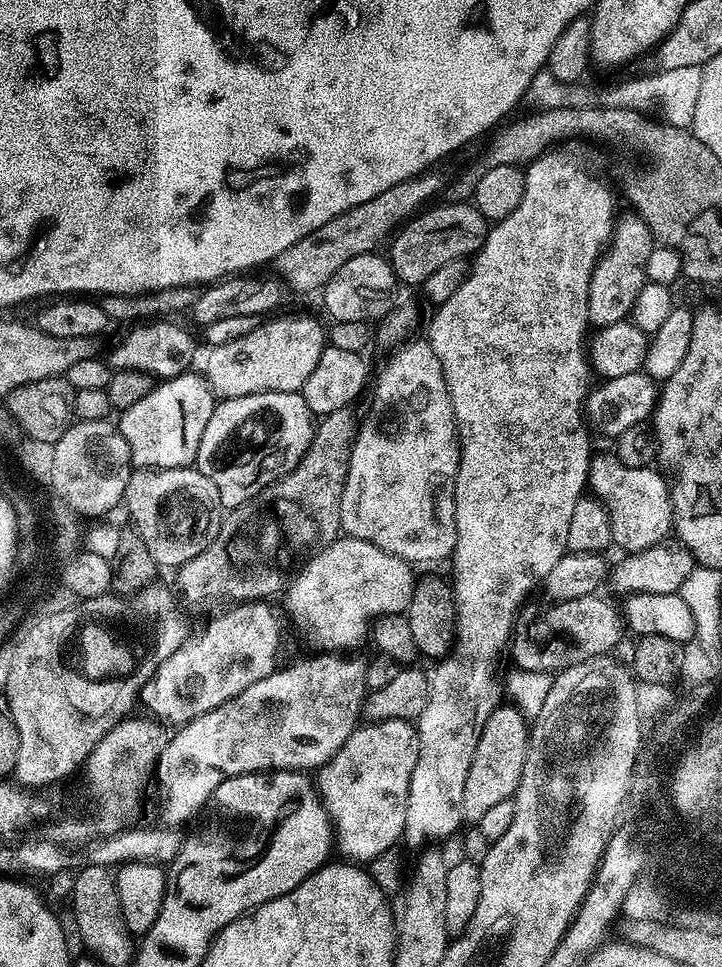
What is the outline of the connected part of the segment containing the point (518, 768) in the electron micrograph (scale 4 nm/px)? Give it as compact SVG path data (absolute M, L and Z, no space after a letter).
M497 706L490 718L486 718L484 728L480 731L468 779L473 785L484 784L484 788L476 788L473 792L472 789L465 791L464 802L469 813L483 814L494 806L504 804L510 794L515 792L522 778L523 762L529 745L530 724L519 708L504 707Z

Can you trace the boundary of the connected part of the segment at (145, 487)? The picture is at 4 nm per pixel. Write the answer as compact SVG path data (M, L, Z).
M194 466L186 468L142 468L133 471L130 482L124 491L123 507L128 507L128 516L132 519L131 527L136 535L142 538L146 550L150 550L150 558L161 569L178 570L186 562L198 558L213 544L220 533L222 509L218 498L218 489L214 482L206 478Z

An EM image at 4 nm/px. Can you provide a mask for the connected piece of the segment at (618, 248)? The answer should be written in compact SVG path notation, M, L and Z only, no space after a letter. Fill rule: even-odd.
M629 214L615 223L610 245L602 256L590 280L588 322L599 330L612 324L623 324L632 315L632 307L645 284L649 283L648 263L654 241L647 223L636 214Z

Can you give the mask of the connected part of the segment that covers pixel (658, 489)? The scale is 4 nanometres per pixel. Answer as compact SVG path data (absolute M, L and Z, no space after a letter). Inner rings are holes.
M596 454L593 455L592 464L588 468L588 488L603 501L604 507L608 509L608 517L612 523L612 542L617 549L621 548L621 553L646 552L665 543L673 535L672 493L668 491L667 479L655 467L631 468L617 460L615 455Z

